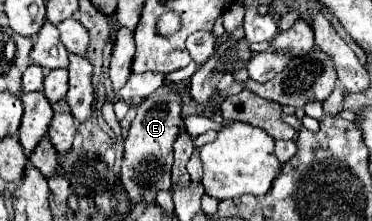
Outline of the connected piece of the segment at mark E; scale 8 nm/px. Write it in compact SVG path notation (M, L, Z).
M160 87L148 95L140 105L134 121L130 123L128 137L124 141L122 159L122 183L126 193L140 193L144 201L154 201L160 189L170 189L170 169L172 169L172 143L178 133L184 133L184 121L180 117L182 99L172 87Z

